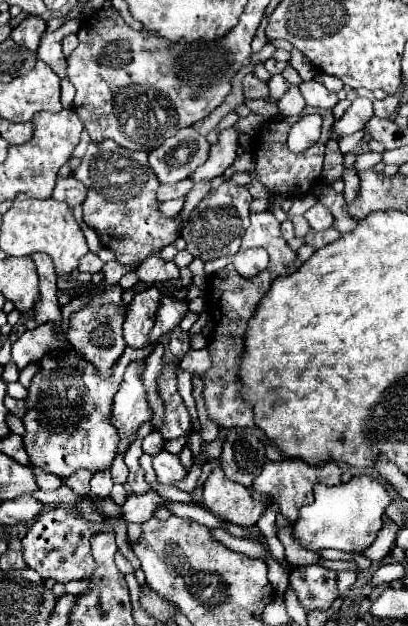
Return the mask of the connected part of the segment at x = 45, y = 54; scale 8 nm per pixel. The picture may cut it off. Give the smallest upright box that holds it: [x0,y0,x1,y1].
[37,19,79,79]

